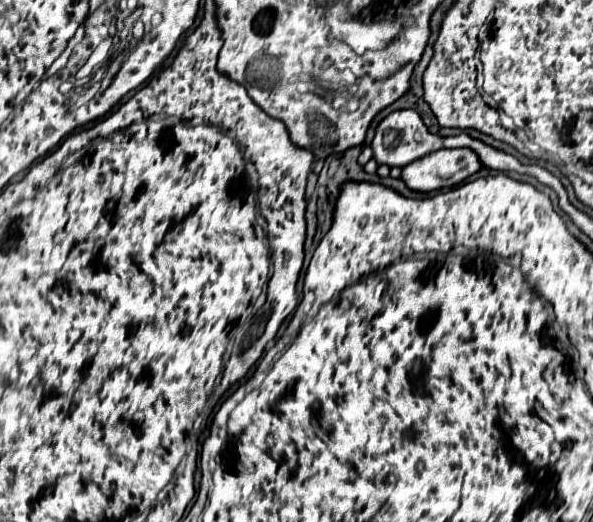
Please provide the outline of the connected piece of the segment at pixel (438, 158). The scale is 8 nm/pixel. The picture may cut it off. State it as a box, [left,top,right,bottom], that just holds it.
[400,149,480,193]

